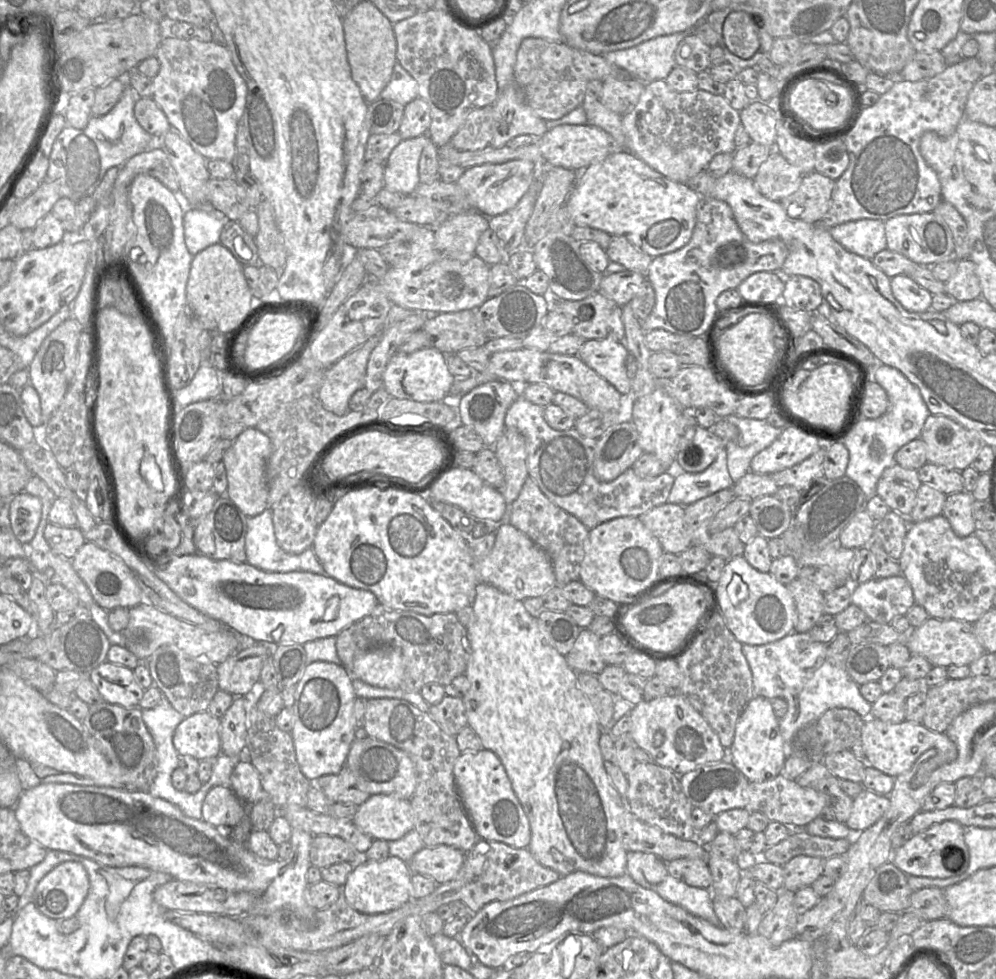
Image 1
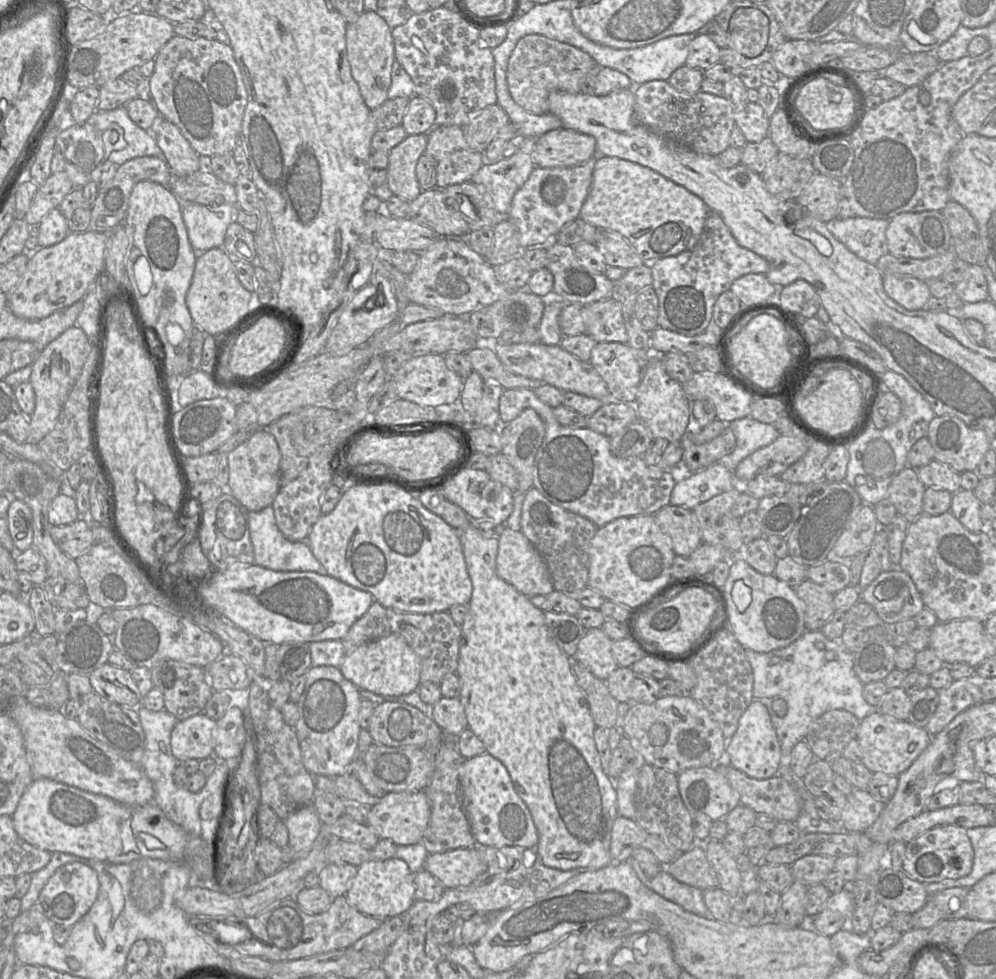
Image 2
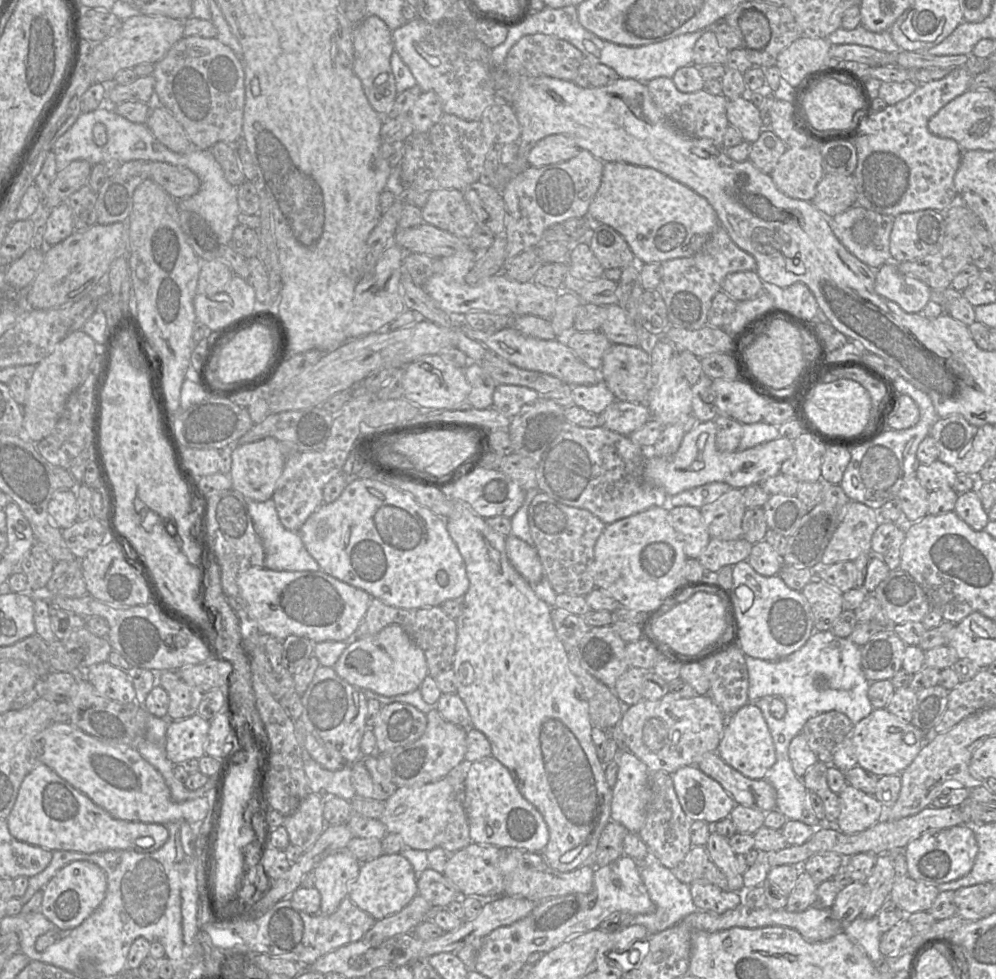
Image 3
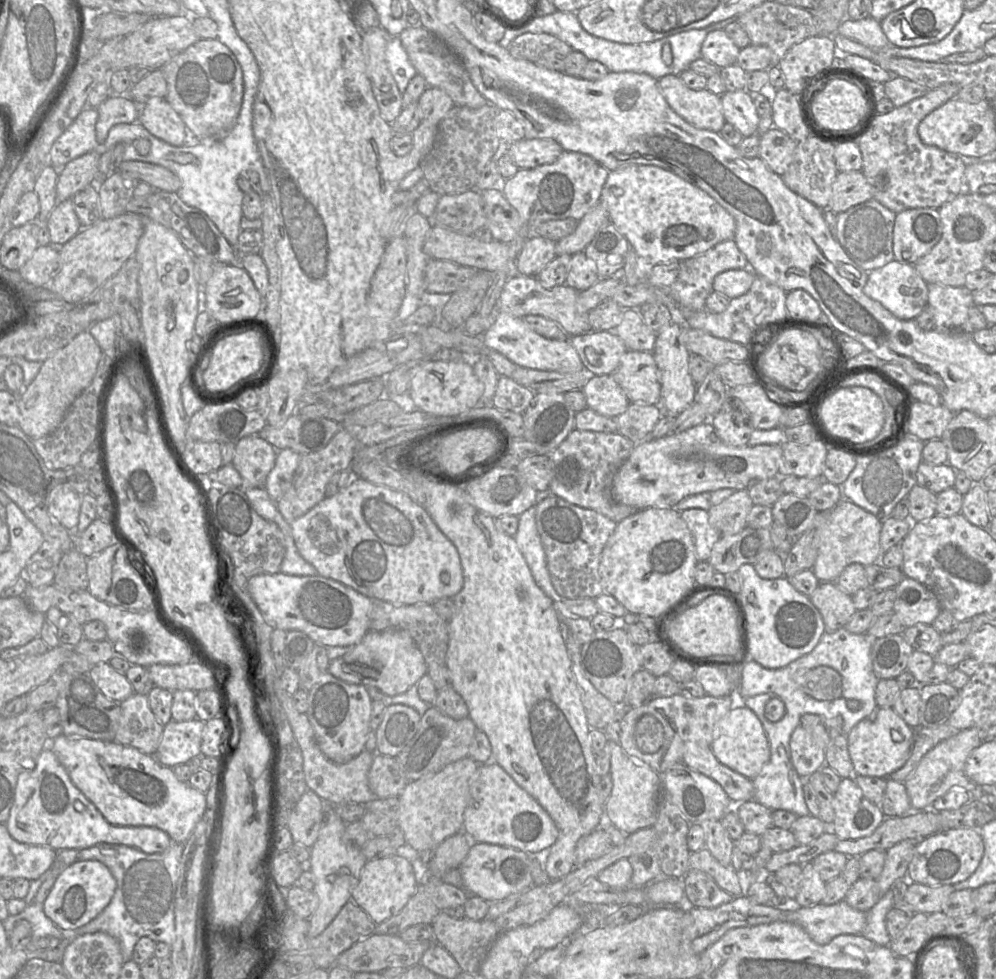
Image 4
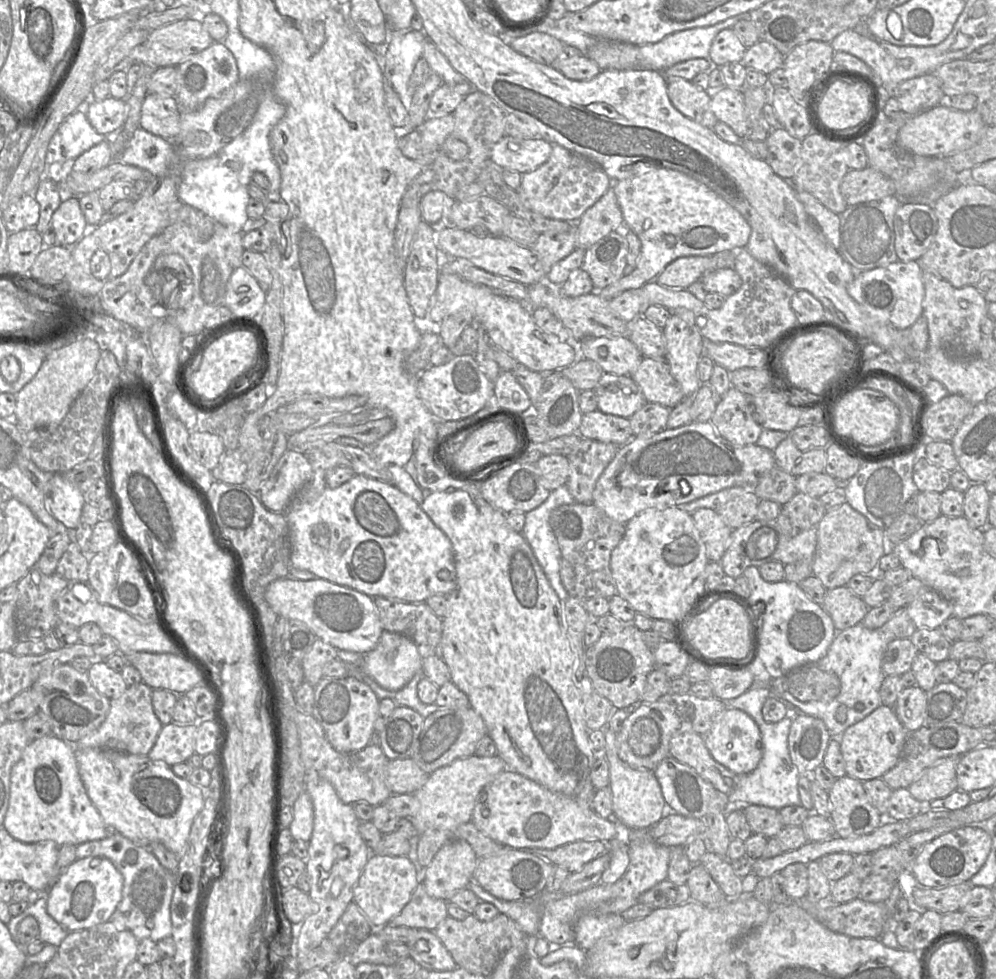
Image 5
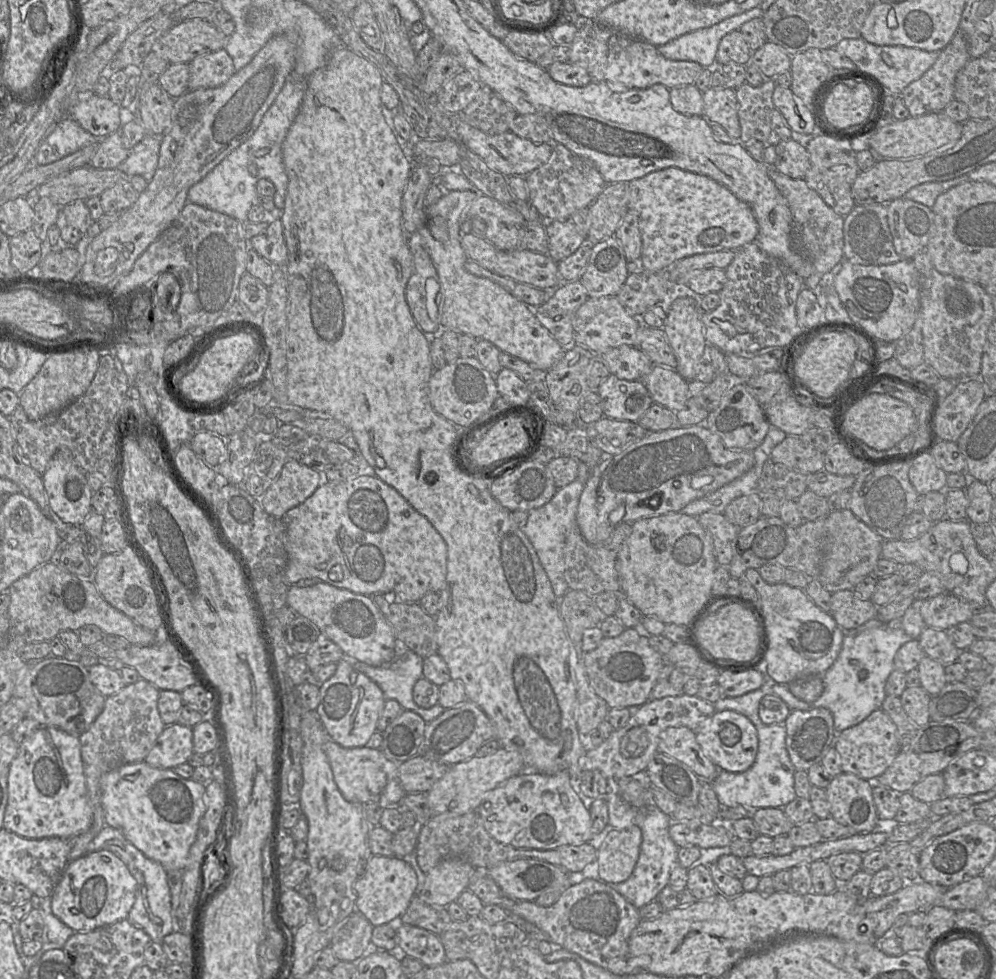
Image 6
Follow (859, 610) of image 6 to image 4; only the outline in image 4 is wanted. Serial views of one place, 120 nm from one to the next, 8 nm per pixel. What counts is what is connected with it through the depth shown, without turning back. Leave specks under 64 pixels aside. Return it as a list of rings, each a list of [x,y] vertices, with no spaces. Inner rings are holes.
[[[820,582],[809,599],[819,610],[827,632],[843,628],[857,610],[852,596],[834,582]]]

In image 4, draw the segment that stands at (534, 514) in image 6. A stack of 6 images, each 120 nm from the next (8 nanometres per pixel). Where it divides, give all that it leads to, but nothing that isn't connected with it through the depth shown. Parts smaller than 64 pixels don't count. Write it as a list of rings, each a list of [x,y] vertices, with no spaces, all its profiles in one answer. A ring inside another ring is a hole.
[[[550,489],[537,491],[536,502],[519,515],[519,526],[514,536],[537,585],[563,609],[563,598],[555,590],[547,566],[547,558],[536,526],[537,505],[545,498],[554,495]]]

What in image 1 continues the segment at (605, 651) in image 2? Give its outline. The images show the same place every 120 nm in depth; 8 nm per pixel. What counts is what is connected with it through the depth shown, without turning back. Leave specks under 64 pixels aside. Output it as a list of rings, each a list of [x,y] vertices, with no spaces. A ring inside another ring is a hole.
[[[582,628],[573,648],[566,655],[569,667],[576,672],[600,674],[606,666],[599,653],[600,638],[588,628]]]

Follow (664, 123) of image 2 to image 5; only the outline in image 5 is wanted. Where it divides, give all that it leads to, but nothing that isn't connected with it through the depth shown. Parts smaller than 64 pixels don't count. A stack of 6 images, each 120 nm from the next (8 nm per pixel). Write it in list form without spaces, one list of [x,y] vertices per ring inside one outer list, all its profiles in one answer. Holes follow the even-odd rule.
[[[681,77],[668,79],[668,97],[673,106],[685,117],[713,129],[718,120],[711,110],[711,92]]]

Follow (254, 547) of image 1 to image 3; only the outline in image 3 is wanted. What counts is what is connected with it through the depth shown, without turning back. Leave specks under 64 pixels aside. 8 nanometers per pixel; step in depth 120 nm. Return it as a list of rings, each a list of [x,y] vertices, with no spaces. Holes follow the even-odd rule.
[[[245,498],[254,529],[261,538],[265,560],[264,567],[274,571],[320,571],[321,567],[309,554],[298,532],[286,529],[281,523],[272,498],[257,502]]]

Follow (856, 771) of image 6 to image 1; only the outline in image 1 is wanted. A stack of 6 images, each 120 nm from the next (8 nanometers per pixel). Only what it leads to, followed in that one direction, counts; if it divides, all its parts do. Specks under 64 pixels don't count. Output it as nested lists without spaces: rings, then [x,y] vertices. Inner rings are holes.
[[[869,717],[865,719],[860,740],[866,755],[866,763],[893,778],[910,770],[917,759],[931,748],[937,750],[936,762],[938,767],[951,763],[958,757],[957,746],[946,733],[934,732],[922,723],[908,720],[891,723]],[[914,747],[917,748],[915,753],[912,752]]]

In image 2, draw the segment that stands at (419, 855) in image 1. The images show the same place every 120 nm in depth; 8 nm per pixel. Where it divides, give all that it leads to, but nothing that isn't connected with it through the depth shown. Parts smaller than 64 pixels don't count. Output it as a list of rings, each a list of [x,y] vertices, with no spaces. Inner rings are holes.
[[[475,847],[457,848],[429,854],[424,867],[446,889],[465,887],[484,871],[484,863]]]

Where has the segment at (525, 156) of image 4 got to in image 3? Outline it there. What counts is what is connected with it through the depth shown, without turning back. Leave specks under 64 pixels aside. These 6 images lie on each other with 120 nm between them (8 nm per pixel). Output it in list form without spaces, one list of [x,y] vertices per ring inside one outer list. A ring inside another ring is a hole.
[[[563,134],[549,135],[530,150],[527,162],[532,167],[543,167],[568,161],[579,151],[580,148],[571,137]]]

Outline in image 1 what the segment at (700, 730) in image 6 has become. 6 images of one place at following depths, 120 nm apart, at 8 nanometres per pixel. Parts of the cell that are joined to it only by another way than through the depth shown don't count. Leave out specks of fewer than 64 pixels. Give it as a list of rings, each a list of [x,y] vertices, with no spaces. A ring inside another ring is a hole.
[[[754,696],[746,705],[736,724],[733,743],[730,746],[732,764],[749,782],[763,782],[781,774],[787,758],[787,745],[780,733],[771,700]]]

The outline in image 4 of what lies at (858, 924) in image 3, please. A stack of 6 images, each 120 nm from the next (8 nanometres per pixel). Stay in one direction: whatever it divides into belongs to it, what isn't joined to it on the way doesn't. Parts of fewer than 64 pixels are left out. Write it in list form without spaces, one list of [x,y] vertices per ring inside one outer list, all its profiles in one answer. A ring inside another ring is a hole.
[[[890,889],[866,912],[866,926],[861,935],[881,946],[889,946],[891,938],[886,928],[886,916],[892,906],[893,892]]]

